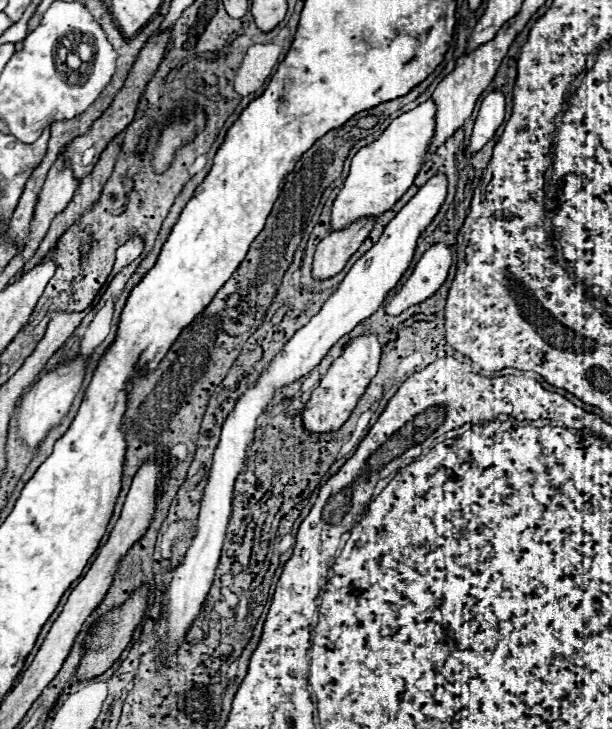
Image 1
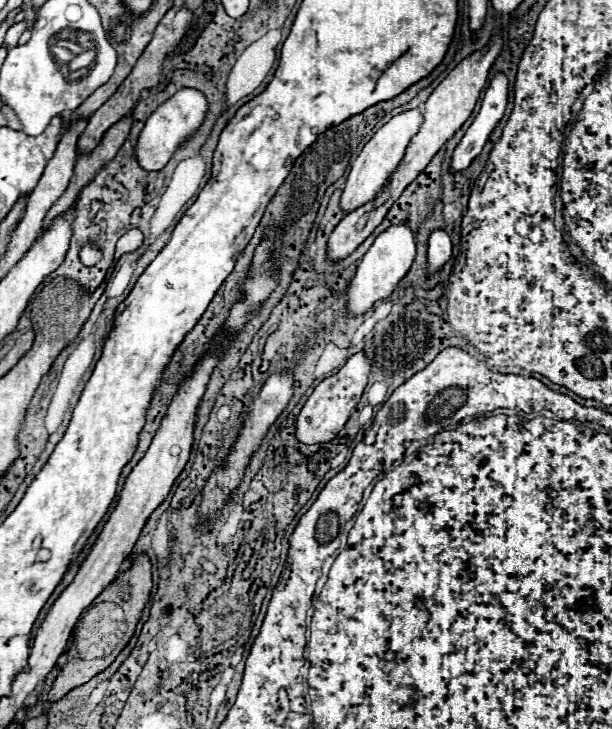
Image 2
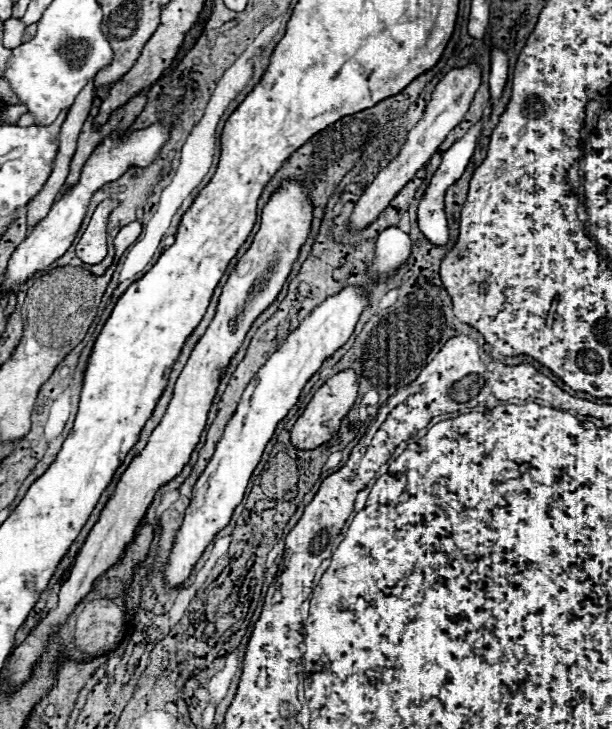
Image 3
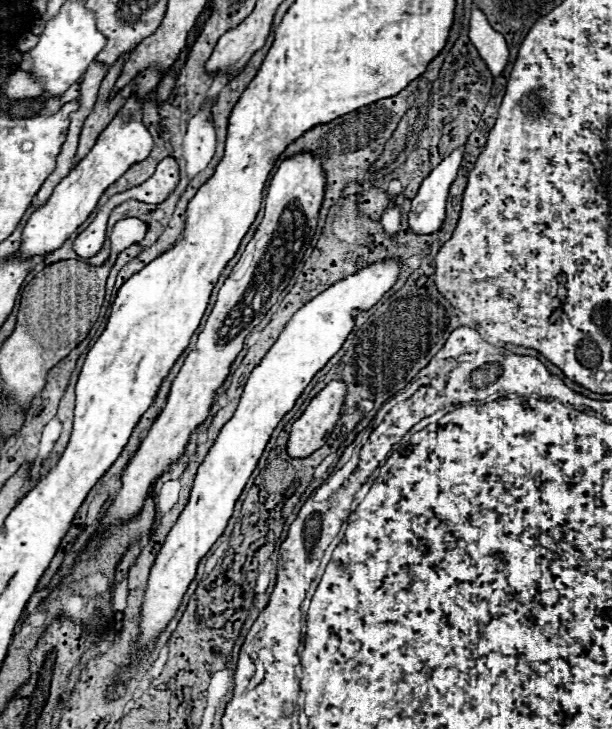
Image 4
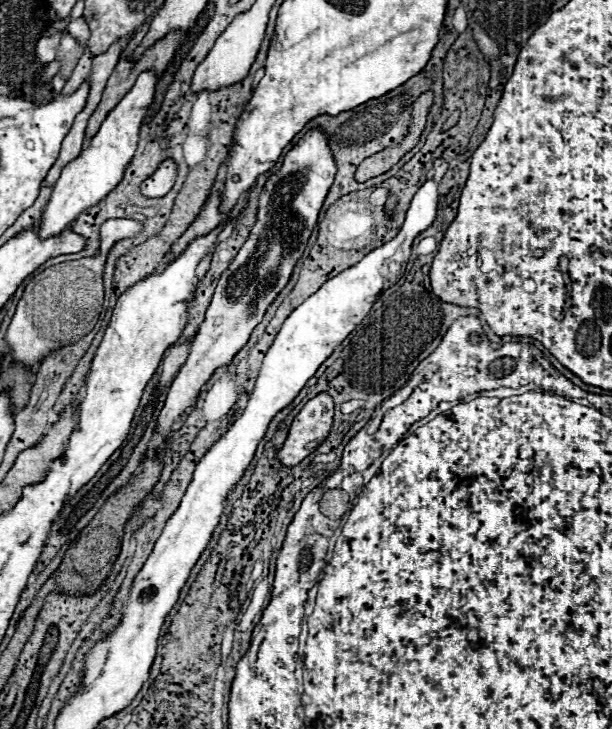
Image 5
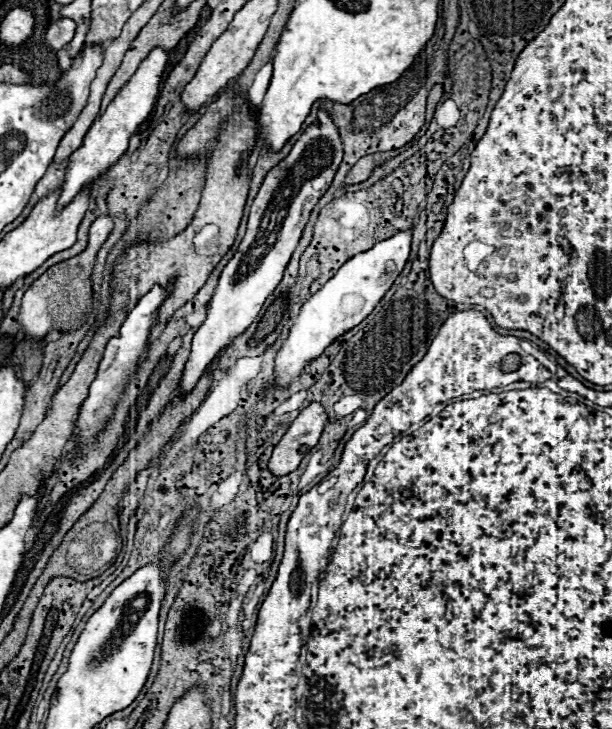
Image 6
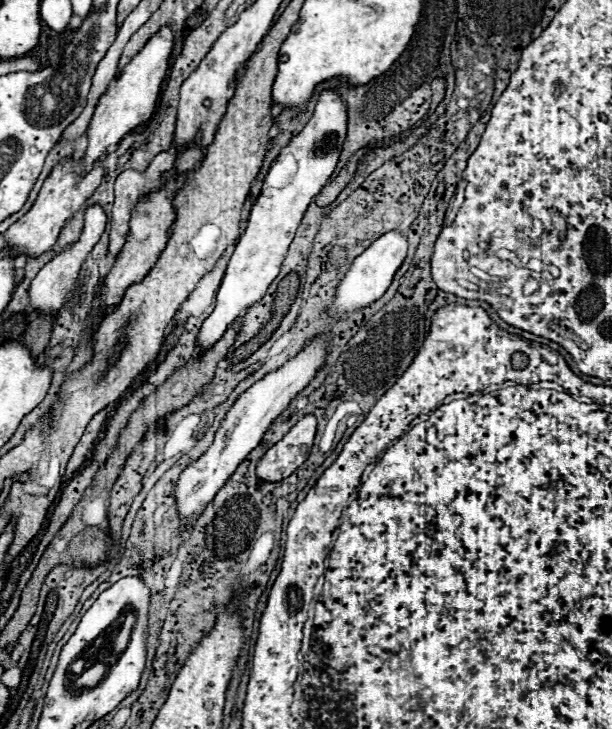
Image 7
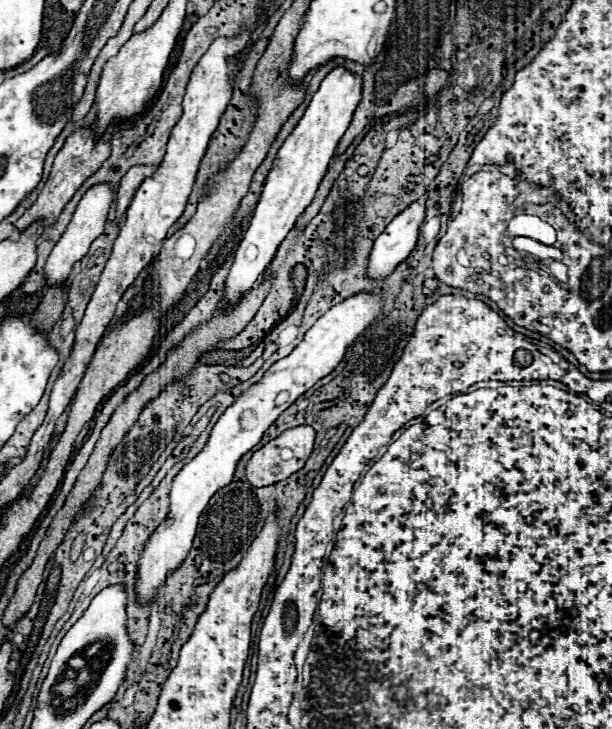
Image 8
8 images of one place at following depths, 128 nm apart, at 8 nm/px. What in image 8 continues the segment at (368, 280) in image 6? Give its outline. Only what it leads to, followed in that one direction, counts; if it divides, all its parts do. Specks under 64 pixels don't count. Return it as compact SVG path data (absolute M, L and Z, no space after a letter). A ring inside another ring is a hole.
M416 200L408 208L404 208L404 212L400 212L374 240L368 264L368 276L372 280L384 280L400 262L408 258L418 242L418 232L424 216L426 202Z

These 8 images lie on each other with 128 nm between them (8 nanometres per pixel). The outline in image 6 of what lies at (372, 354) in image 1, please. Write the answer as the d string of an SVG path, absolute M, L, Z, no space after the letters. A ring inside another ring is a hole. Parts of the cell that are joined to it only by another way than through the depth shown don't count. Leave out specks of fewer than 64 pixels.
M318 402L306 406L300 416L292 422L284 438L274 446L274 452L268 460L268 470L274 476L286 476L298 468L302 458L318 444L318 438L324 430L328 414Z

